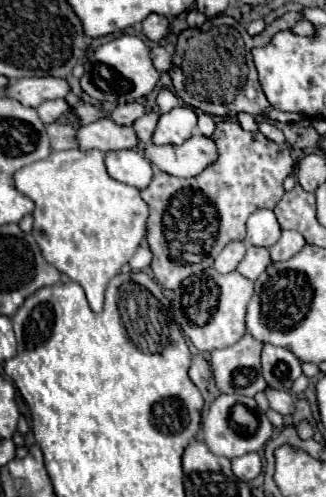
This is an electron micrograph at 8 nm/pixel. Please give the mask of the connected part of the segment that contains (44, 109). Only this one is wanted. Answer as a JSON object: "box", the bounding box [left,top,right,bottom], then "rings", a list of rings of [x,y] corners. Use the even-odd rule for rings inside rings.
{"box":[37,98,69,124],"rings":[[[59,98],[59,100],[47,100],[47,102],[43,102],[39,108],[37,108],[37,112],[39,112],[39,118],[43,120],[43,124],[51,124],[51,122],[55,122],[55,118],[59,118],[63,112],[67,112],[69,110],[69,104],[67,104],[67,100],[63,100],[63,98]]]}

